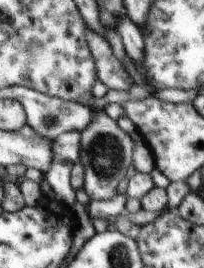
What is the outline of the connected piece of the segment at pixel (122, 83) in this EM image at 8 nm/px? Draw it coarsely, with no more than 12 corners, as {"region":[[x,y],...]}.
{"region":[[85,28],[97,79],[116,90],[132,85],[110,43]]}

